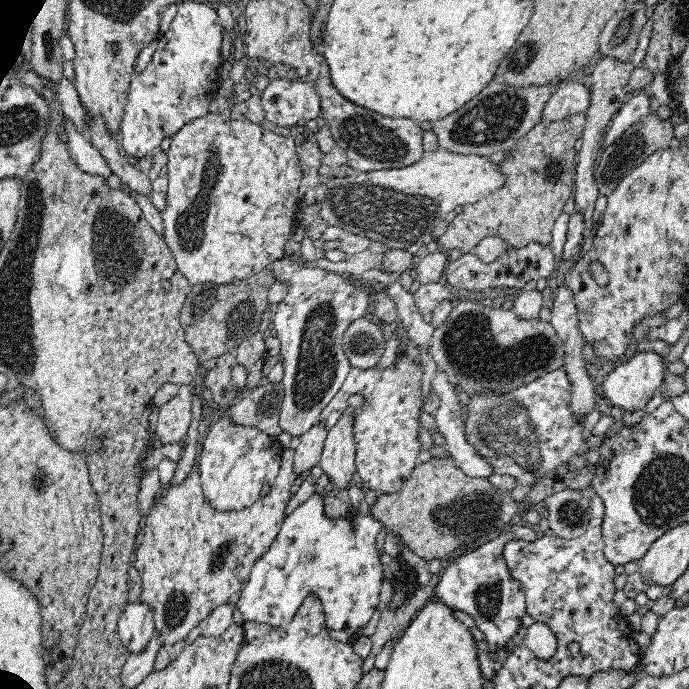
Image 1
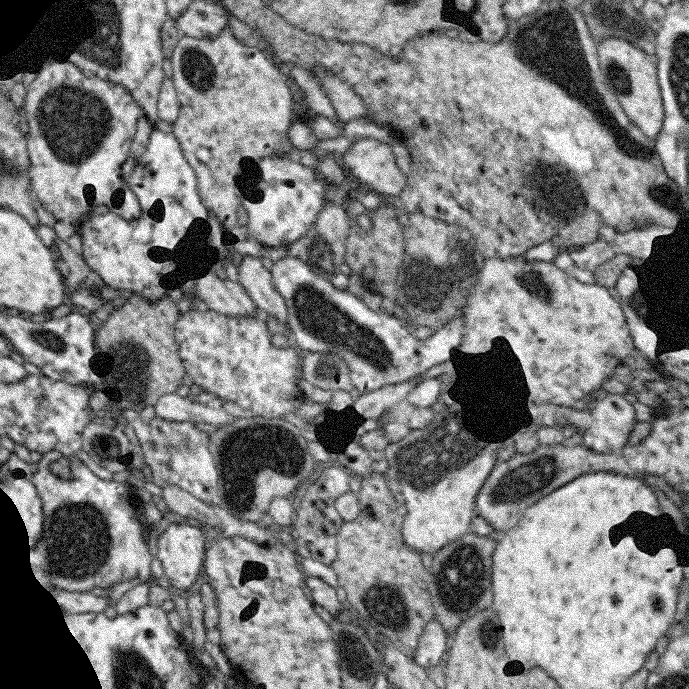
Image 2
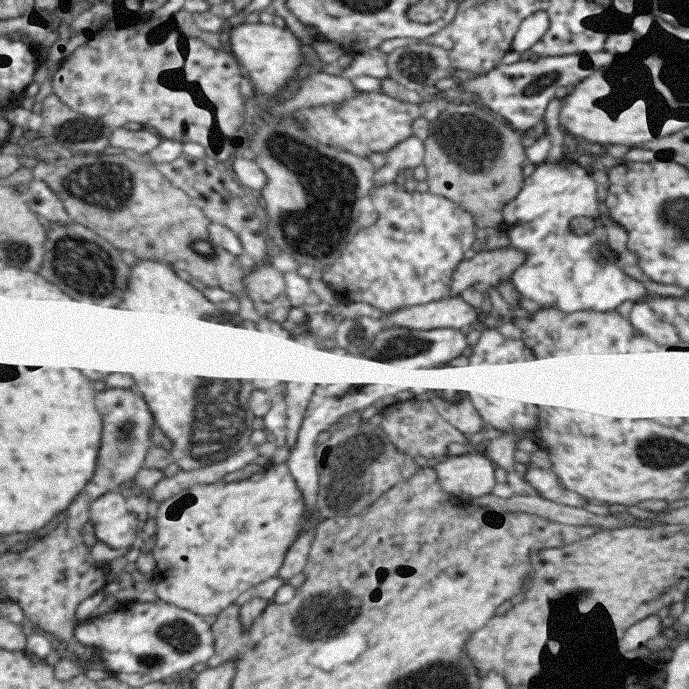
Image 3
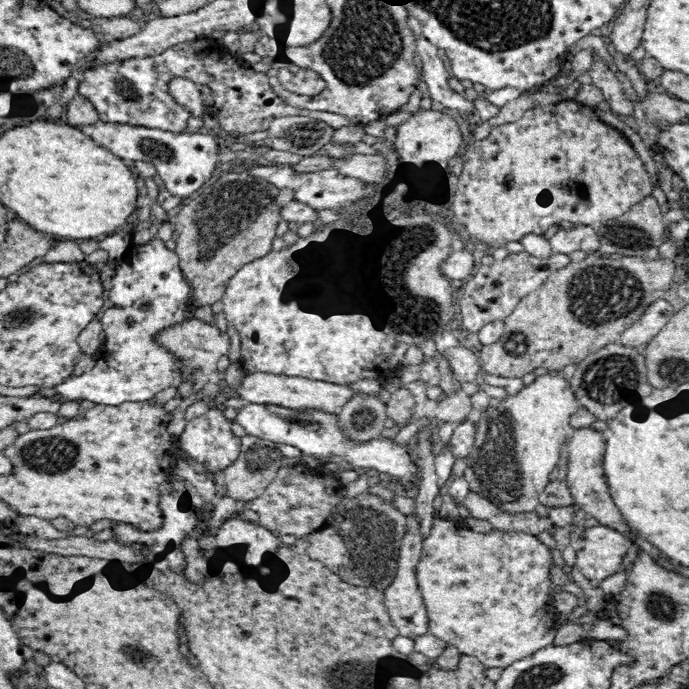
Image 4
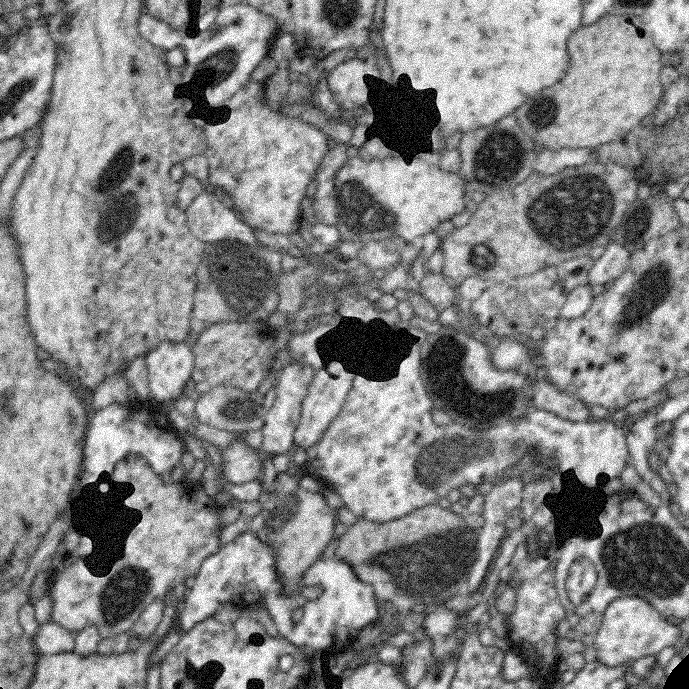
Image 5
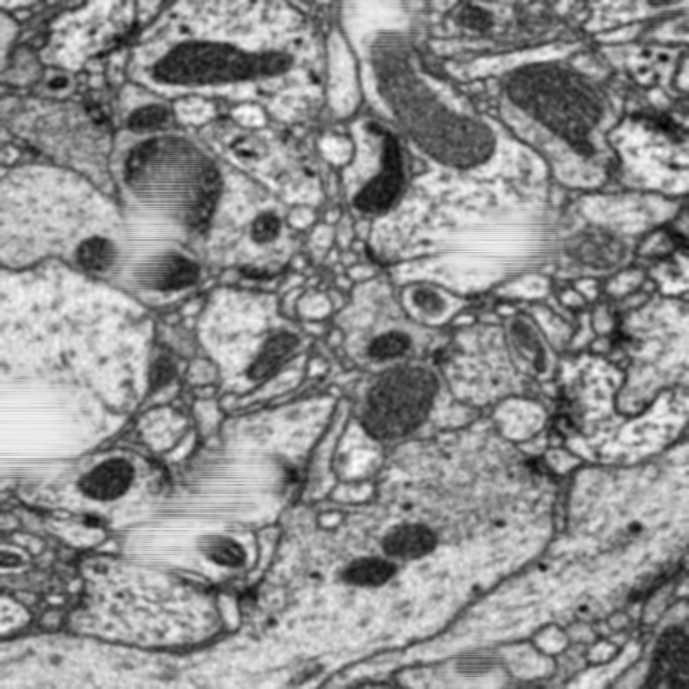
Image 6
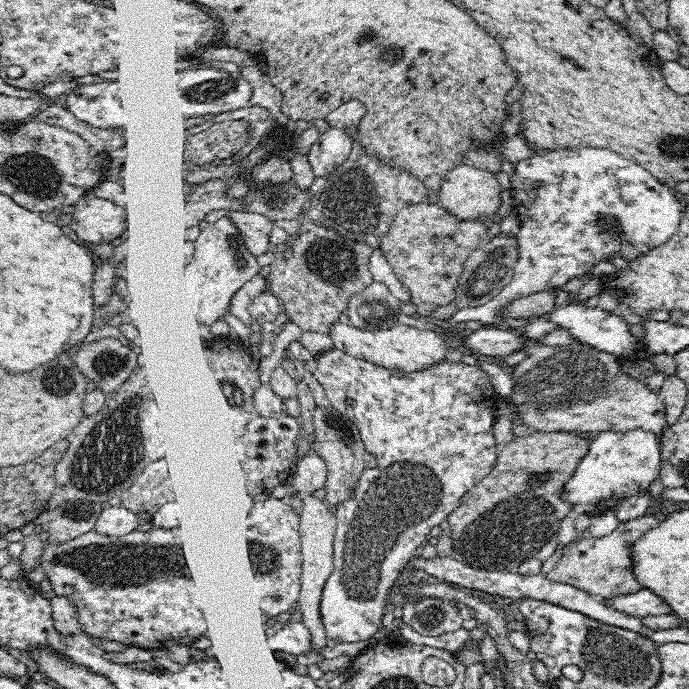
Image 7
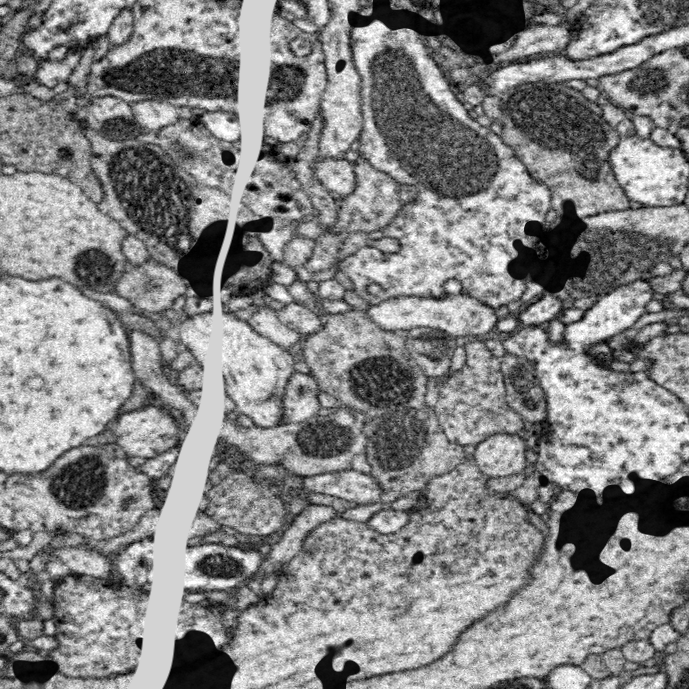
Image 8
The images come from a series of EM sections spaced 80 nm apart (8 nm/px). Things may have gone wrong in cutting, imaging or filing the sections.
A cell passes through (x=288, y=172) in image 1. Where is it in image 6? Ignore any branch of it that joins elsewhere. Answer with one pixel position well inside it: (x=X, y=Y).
(x=265, y=450)

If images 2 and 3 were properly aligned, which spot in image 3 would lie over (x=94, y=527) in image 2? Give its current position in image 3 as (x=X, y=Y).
(x=354, y=2)

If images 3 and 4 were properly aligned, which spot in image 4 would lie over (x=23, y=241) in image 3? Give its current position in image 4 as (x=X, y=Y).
(x=674, y=356)

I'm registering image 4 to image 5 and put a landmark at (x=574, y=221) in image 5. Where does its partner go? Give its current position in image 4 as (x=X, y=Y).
(x=596, y=291)

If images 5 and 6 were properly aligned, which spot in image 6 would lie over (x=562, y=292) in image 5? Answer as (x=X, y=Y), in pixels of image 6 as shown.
(x=248, y=137)

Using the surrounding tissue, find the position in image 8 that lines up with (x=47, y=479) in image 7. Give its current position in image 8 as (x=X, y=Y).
(x=79, y=158)

